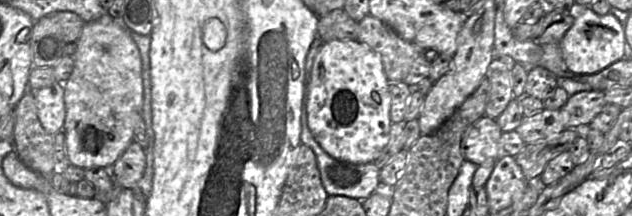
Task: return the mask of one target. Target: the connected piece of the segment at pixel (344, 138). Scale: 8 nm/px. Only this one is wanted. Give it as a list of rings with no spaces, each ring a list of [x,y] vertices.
[[[332,40],[321,46],[311,70],[308,127],[331,157],[355,164],[374,162],[389,141],[390,82],[380,55],[357,40]]]

